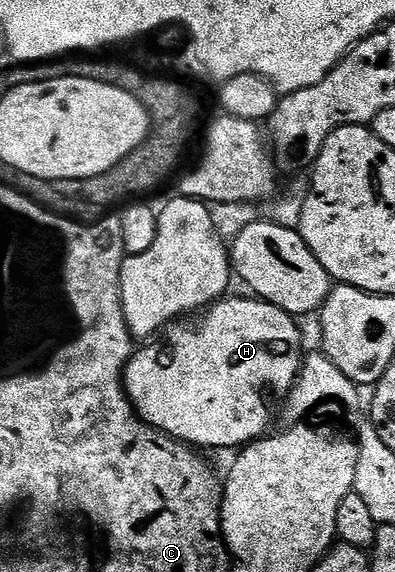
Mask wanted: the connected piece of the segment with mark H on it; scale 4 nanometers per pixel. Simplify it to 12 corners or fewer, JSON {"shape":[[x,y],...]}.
{"shape":[[221,298],[133,351],[137,416],[185,446],[269,431],[304,363],[297,317]]}

